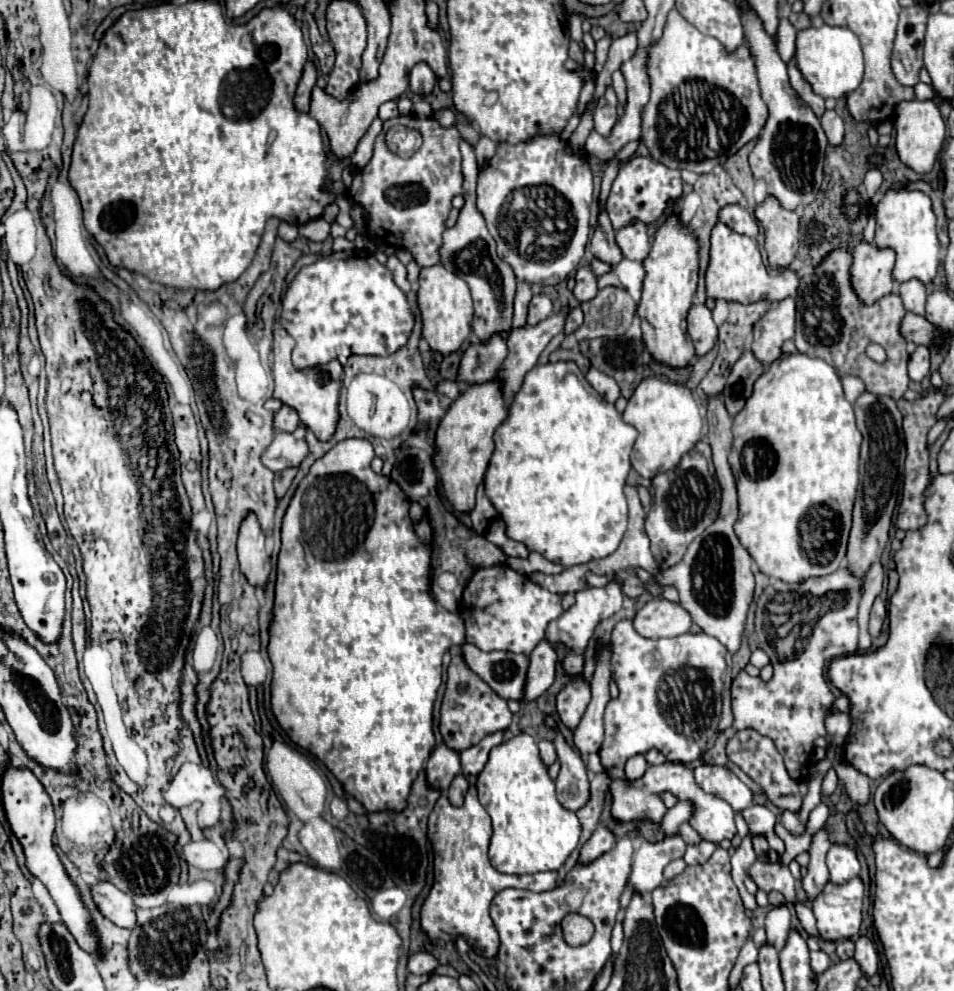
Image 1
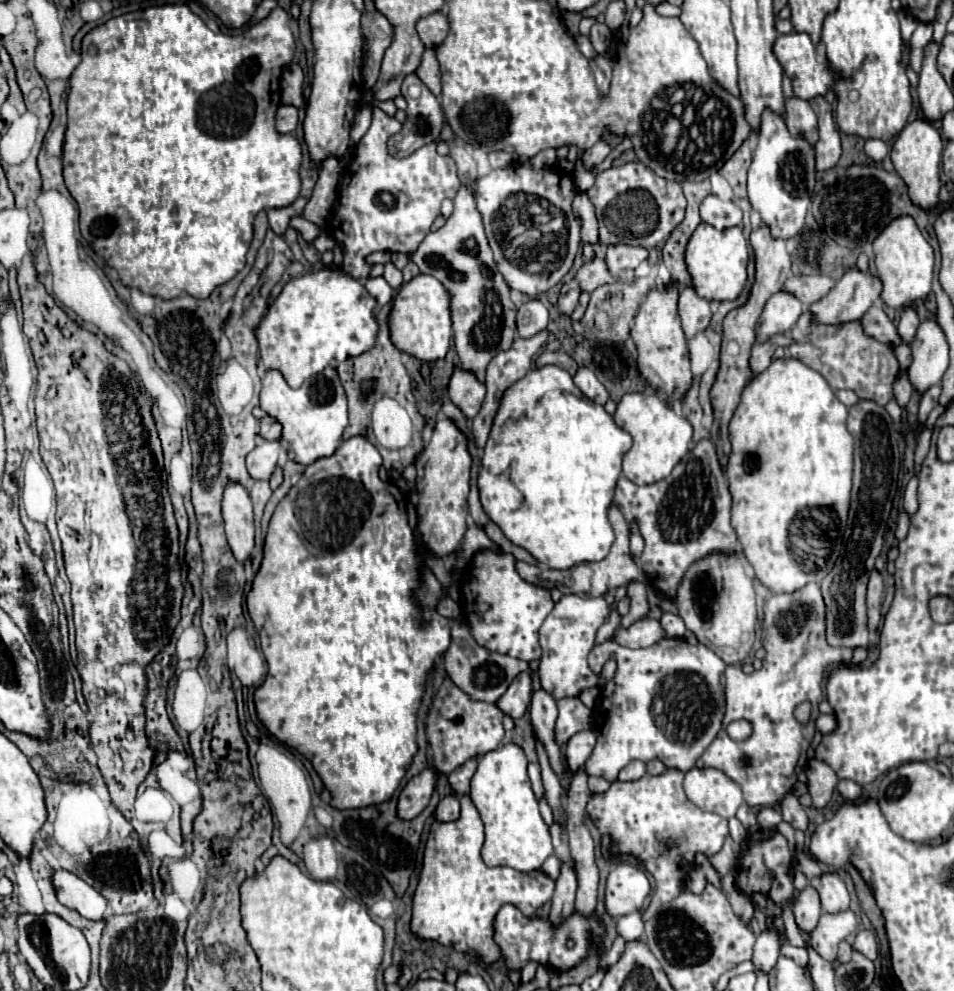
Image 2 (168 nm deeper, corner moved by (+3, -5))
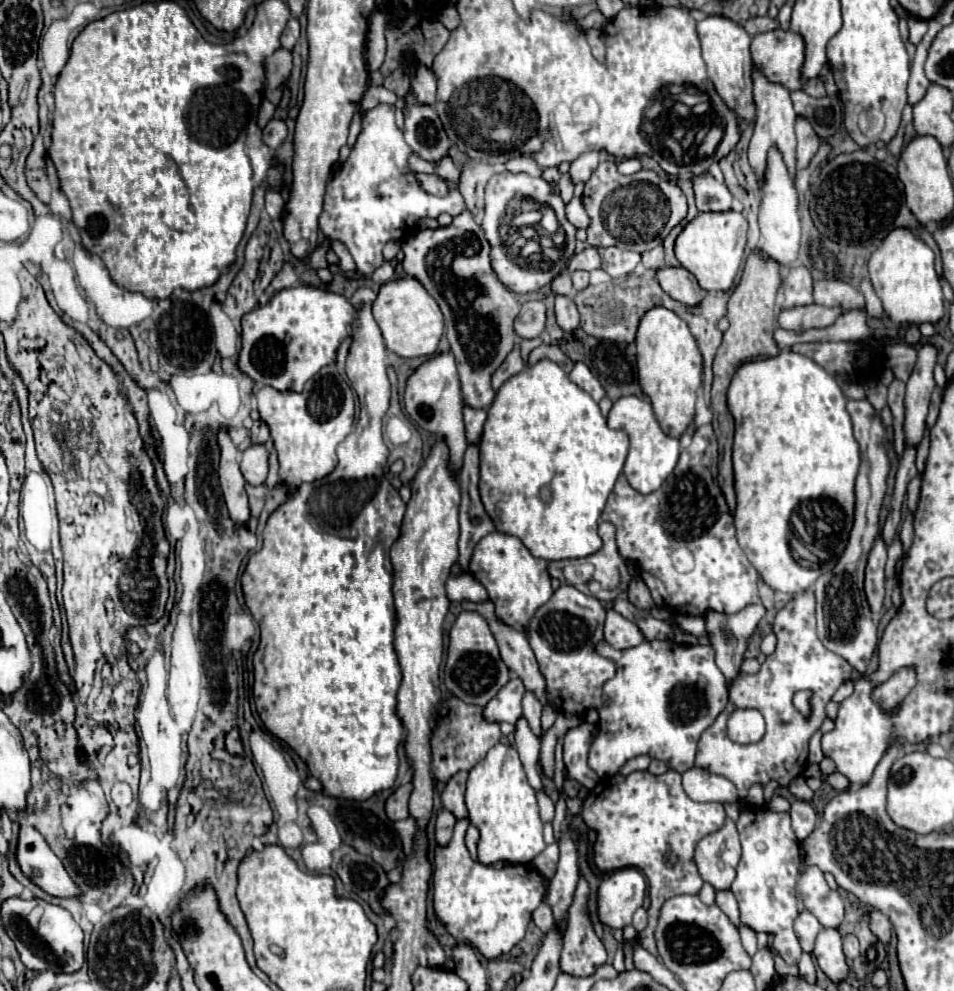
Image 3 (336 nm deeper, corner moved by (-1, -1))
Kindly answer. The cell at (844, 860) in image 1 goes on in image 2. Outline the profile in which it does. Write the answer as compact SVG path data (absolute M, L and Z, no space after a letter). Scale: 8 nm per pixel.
M824 873L822 877L810 879L810 885L818 891L824 913L840 913L842 909L848 909L850 895L844 881L836 873Z

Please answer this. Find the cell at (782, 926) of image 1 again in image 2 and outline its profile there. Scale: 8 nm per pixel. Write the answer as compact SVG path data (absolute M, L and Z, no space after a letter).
M772 919L766 921L770 931L762 933L758 939L756 939L756 945L754 945L754 955L752 955L752 963L754 963L754 971L756 973L768 973L778 957L780 957L780 941L778 941L778 933L772 925Z

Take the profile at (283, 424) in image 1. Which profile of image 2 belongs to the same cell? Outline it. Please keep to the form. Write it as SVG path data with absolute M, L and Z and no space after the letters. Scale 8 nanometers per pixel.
M268 415L260 419L260 437L264 437L264 439L280 439L280 433L282 433L282 427L280 427L278 421L274 421Z

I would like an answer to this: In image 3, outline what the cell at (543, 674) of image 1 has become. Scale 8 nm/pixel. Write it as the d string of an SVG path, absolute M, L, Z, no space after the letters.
M512 675L510 681L498 691L496 697L490 699L490 703L484 707L484 717L488 721L508 721L516 723L522 717L522 699L524 699L524 685L522 679Z

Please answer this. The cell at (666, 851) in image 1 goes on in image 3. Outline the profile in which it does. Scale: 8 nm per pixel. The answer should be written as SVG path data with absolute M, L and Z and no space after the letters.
M624 867L602 877L598 887L598 917L612 929L632 923L634 911L644 903L646 879L634 867Z

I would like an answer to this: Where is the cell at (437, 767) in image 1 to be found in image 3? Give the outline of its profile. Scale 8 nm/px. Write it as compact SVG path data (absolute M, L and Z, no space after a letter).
M412 781L406 783L406 785L400 785L386 801L386 815L392 819L392 821L400 821L400 819L406 819L410 817L410 811L408 811L408 797L412 793Z

